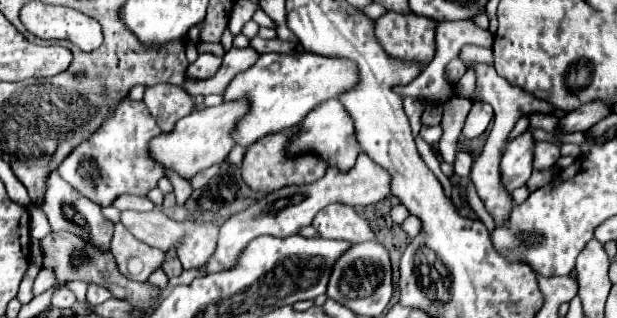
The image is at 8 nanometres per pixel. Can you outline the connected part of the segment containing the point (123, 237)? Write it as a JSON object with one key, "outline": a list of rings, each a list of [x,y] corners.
{"outline":[[[120,222],[114,224],[110,245],[119,271],[140,282],[161,268],[165,253],[137,240]]]}

